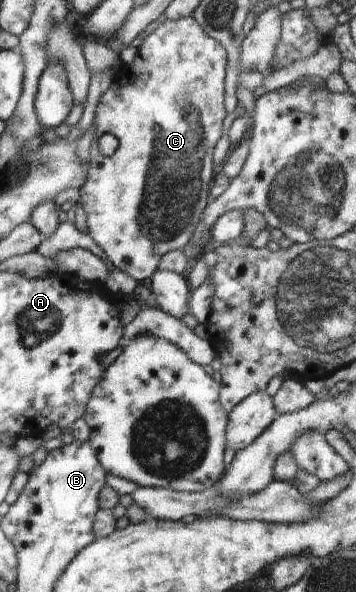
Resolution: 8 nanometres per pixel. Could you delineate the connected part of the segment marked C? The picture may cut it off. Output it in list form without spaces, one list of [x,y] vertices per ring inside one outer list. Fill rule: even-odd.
[[[186,16],[179,20],[168,18],[161,24],[150,28],[137,42],[137,54],[131,63],[123,63],[117,71],[112,84],[99,98],[94,115],[94,139],[89,147],[90,159],[87,167],[87,178],[81,185],[80,195],[84,211],[87,217],[89,236],[96,245],[106,253],[108,261],[118,267],[120,271],[128,273],[138,282],[146,282],[149,277],[159,268],[160,260],[166,253],[174,250],[182,250],[194,235],[194,230],[201,220],[204,208],[210,202],[210,186],[217,174],[213,164],[213,151],[216,142],[223,135],[223,121],[228,113],[225,111],[225,73],[227,55],[225,49],[215,39],[204,33],[193,16]],[[105,133],[112,133],[118,139],[118,148],[111,156],[101,156],[95,141]]]

